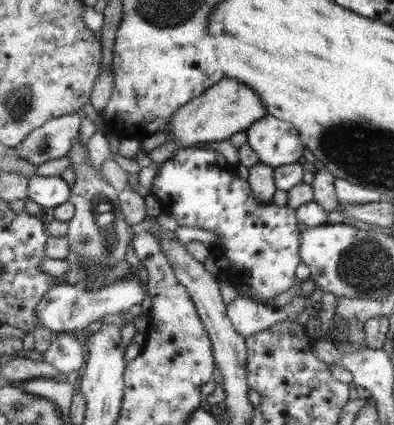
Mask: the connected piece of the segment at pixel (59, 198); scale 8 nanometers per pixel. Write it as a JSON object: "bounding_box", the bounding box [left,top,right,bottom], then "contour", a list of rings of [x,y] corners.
{"bounding_box":[26,177,70,208],"contour":[[[39,177],[27,179],[26,198],[40,208],[52,208],[68,202],[70,187],[60,177]]]}

